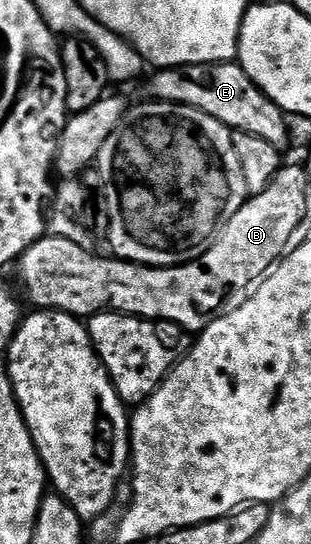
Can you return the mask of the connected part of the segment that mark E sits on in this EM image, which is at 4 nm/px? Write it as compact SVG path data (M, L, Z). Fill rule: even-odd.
M239 63L191 64L181 68L161 68L151 74L148 92L153 101L197 108L210 114L210 118L218 118L218 122L228 128L254 134L275 148L287 149L289 117L245 74Z

